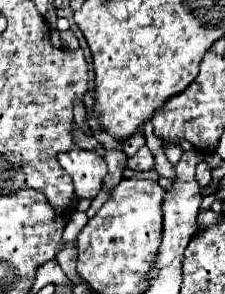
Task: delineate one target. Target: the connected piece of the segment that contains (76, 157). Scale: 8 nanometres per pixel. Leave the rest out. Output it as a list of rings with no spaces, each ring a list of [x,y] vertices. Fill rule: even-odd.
[[[74,148],[66,154],[58,154],[60,166],[72,176],[78,198],[94,198],[102,190],[106,176],[106,162],[92,150]]]

